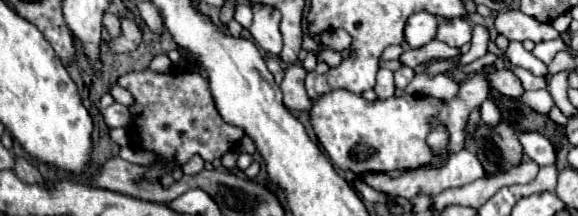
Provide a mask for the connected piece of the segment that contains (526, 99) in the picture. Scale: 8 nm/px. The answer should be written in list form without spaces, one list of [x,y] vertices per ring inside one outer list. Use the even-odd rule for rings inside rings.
[[[548,90],[524,92],[522,102],[524,102],[526,106],[530,106],[532,110],[540,112],[540,114],[548,114],[548,112],[552,110],[552,106],[554,106],[554,100],[552,100],[552,96],[550,96],[550,92],[548,92]]]

